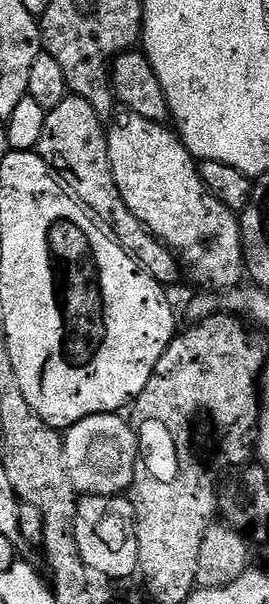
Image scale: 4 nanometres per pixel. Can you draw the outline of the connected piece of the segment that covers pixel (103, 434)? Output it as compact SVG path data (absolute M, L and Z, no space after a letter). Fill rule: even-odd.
M119 413L90 415L66 428L63 435L63 464L69 481L80 496L119 497L132 490L140 466L139 439Z

